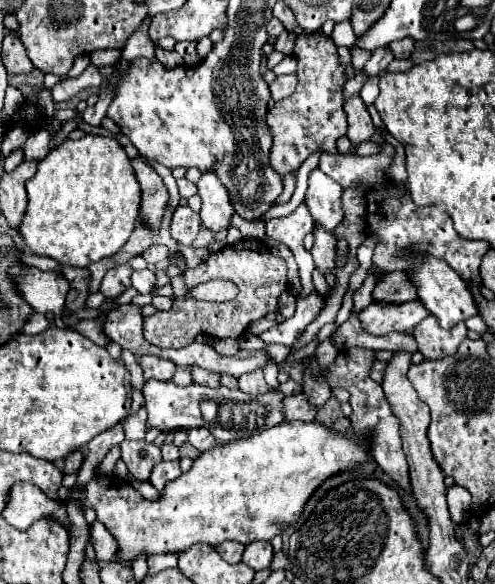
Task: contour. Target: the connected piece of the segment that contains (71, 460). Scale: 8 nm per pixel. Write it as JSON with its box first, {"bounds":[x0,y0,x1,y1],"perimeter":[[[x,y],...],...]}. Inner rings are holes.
{"bounds":[62,449,84,475],"perimeter":[[[78,449],[78,451],[68,453],[66,459],[64,459],[64,469],[62,469],[62,473],[66,473],[66,475],[70,475],[70,473],[78,473],[80,467],[82,467],[82,461],[84,461],[84,451]]]}

